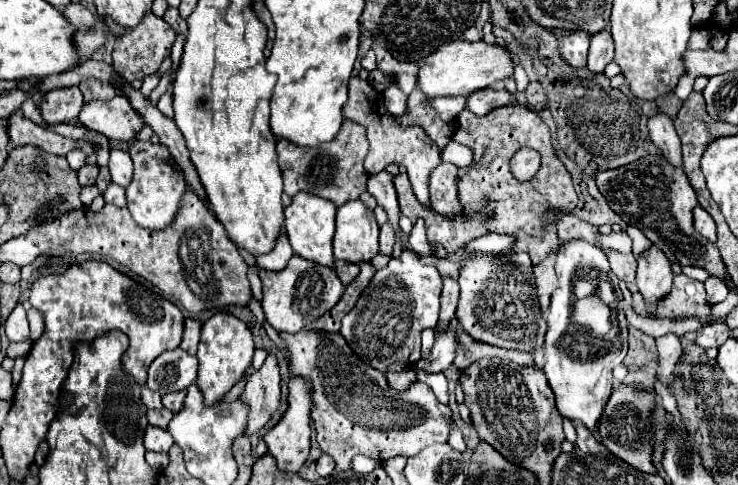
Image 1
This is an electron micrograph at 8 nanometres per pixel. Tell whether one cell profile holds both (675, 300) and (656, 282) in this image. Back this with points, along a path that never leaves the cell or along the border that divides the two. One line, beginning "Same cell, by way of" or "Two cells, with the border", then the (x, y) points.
Two cells, with the border (639, 291), (645, 297), (648, 311), (652, 312), (654, 311), (656, 301), (659, 301), (661, 300), (661, 298), (664, 298), (671, 291), (674, 275)

